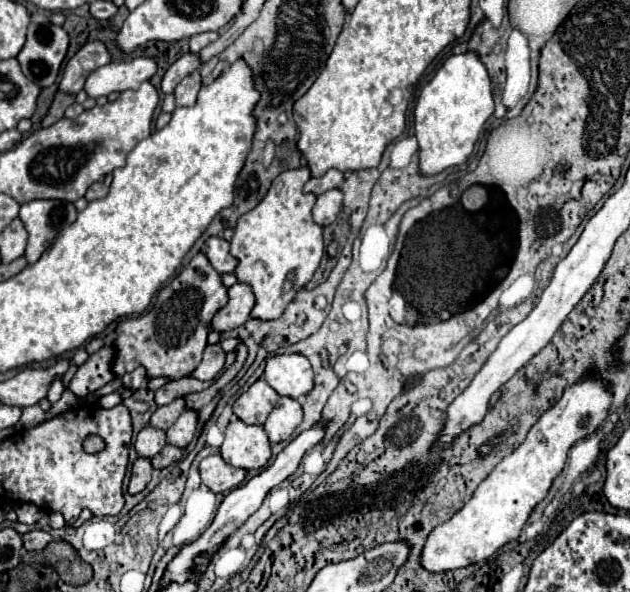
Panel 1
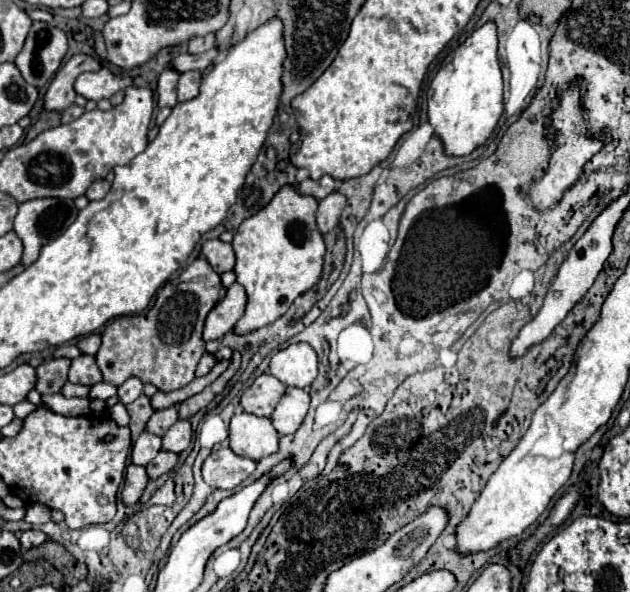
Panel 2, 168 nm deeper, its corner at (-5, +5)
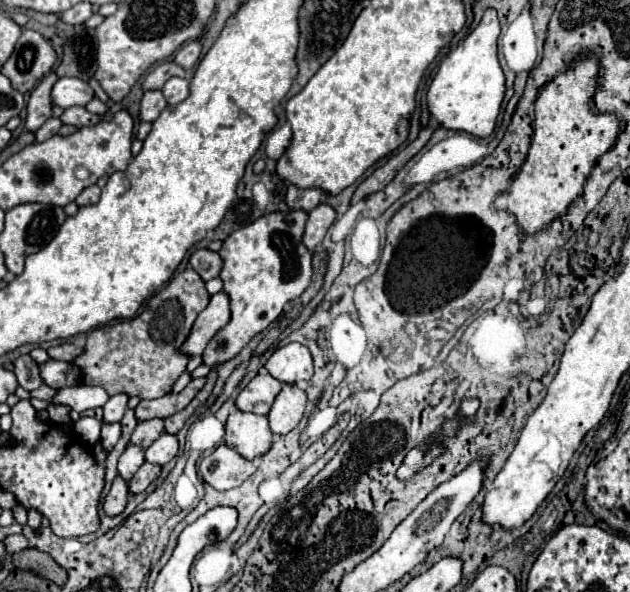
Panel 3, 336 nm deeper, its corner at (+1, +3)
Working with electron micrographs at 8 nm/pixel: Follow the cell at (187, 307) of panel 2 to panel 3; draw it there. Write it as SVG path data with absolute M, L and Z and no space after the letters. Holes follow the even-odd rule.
M186 268L148 300L138 316L92 330L84 352L72 360L82 372L82 384L102 386L110 396L128 394L140 400L154 400L168 394L188 364L188 356L180 354L178 348L188 338L196 316L208 306L208 300L210 294L204 288L204 280L192 268Z

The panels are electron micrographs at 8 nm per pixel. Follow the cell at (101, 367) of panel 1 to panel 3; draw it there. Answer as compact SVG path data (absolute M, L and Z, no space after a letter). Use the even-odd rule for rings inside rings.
M48 360L40 366L40 378L46 386L58 390L62 386L76 386L80 384L80 372L74 364L70 362L58 362L58 360Z

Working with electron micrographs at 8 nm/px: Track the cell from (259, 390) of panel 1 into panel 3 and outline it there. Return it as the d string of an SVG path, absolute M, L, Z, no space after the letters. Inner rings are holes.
M256 374L250 384L238 394L236 406L244 412L254 412L254 414L268 414L274 398L278 396L282 384L272 378L270 374Z

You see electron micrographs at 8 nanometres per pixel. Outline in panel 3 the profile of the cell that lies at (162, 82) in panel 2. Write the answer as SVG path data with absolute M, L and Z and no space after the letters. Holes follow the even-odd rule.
M160 90L144 92L142 102L140 102L140 122L154 122L166 106L168 104L166 104Z

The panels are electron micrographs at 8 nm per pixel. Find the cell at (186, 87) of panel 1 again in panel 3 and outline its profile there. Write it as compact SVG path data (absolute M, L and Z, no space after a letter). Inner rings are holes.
M170 78L164 88L162 88L162 94L166 98L168 104L178 104L182 100L186 100L186 96L190 94L190 82L186 78Z

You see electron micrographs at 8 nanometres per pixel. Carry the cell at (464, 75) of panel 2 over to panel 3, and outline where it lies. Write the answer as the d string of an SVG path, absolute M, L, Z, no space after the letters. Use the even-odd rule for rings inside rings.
M488 8L480 24L440 64L440 70L428 90L428 110L440 126L448 130L460 130L476 138L486 138L492 134L506 92L506 78L500 68L496 48L498 34L500 24L496 10Z

